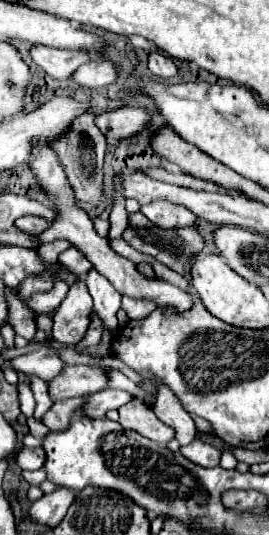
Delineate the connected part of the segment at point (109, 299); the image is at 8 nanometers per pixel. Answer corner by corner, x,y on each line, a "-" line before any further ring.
90,270
84,276
84,282
94,298
94,312
104,320
104,324
108,326
108,330
118,328
118,320
116,320
116,312
120,310
120,300
122,296
112,288
112,284
100,276
96,270

